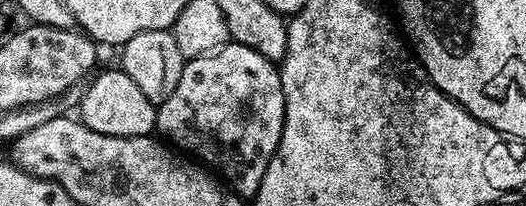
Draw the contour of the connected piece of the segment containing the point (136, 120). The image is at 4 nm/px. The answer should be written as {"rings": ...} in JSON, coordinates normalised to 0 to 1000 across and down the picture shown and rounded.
{"rings":[[[190,340],[158,422],[158,485],[146,524],[148,573],[163,617],[177,626],[177,646],[200,646],[207,665],[287,655],[297,631],[297,505],[287,500],[276,451],[268,451],[266,422],[234,340],[217,340]]]}

